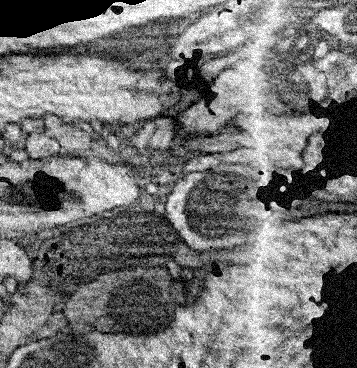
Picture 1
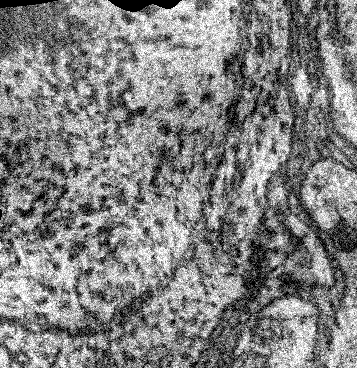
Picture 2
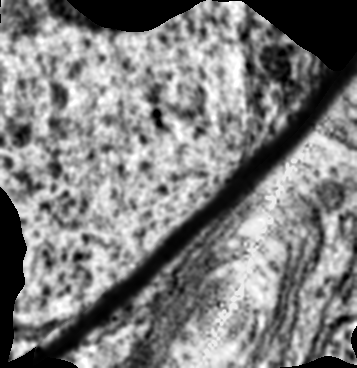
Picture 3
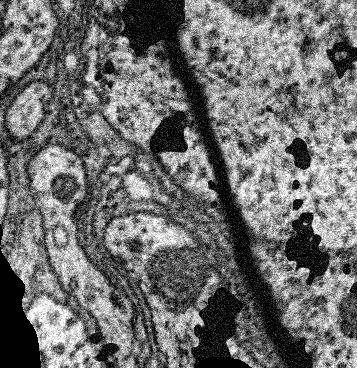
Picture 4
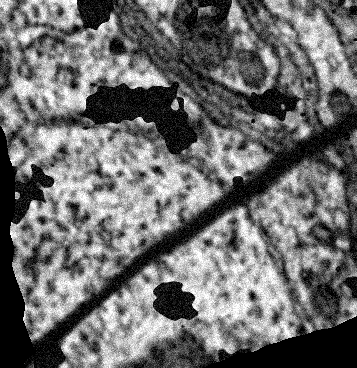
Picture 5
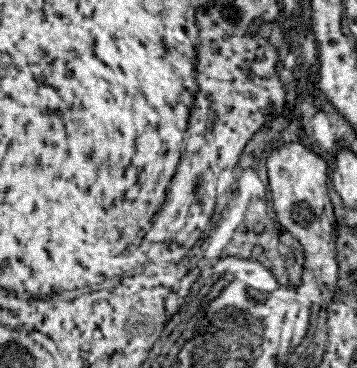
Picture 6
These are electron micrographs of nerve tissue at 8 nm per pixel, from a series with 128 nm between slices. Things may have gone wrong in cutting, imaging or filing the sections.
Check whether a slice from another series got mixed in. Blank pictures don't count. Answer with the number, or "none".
1

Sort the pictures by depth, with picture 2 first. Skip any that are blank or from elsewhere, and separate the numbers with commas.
2, 6, 3, 5, 4

